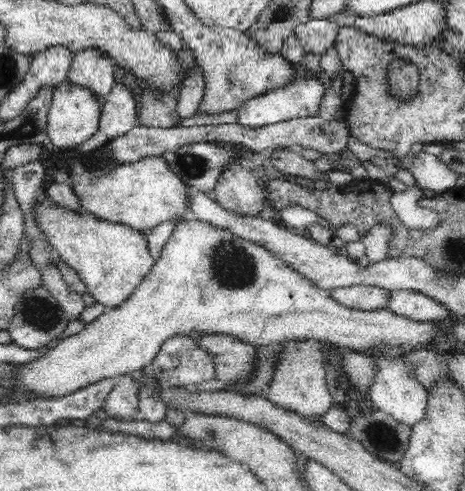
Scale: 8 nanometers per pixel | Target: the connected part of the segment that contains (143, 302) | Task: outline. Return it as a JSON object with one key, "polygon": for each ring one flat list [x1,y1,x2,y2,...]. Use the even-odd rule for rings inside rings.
{"polygon":[[192,218,175,224,174,232,172,232,166,246,164,246,160,258,155,260,151,273,148,273,148,276,144,278,144,282,136,288,122,305,117,309,100,310,98,316,92,322,89,322,78,334,66,337,62,342,59,342,54,348,51,348,46,352,43,357,37,358,25,365,20,365,17,370,17,380,19,380,17,386,19,386,19,390,25,390,25,394,31,394,32,399,34,399,34,396,38,396,38,398,42,399,49,397,56,398,56,396,68,396,68,394,72,394,73,391,78,390,79,388,84,388,84,386,88,386,88,384,94,384,103,378,113,379,119,375,130,375,131,377,137,378,140,376,142,370,150,368,150,364,153,362,156,354,158,354,164,341,176,336,176,334,182,334,189,337,196,334,196,332,210,332,211,335,230,334,256,347,268,346,269,344,276,344,278,342,286,342,286,340,292,339,315,338,318,341,322,340,326,344,332,344,342,350,352,350,357,351,358,353,366,354,366,352,374,350,380,345,386,345,388,347,398,347,398,349,402,349,404,354,406,354,418,349,424,349,426,344,427,346,430,346,430,344,432,344,431,342,434,342,434,340,442,334,442,331,445,334,448,334,446,333,445,328,436,326,436,322,432,324,430,321,412,320,407,316,398,316,397,314,390,312,388,309,366,312,352,310,339,305,334,299,332,299,332,297,330,297,329,291,318,289,318,287,316,287,310,280,307,280,302,274,298,273,296,269,290,268,290,266,284,263,278,255,274,256,270,251,266,251,266,248,260,247,260,245,256,243,244,239,238,239,234,237,232,233,228,233,228,231,222,231,222,229,204,224,203,222]]}

